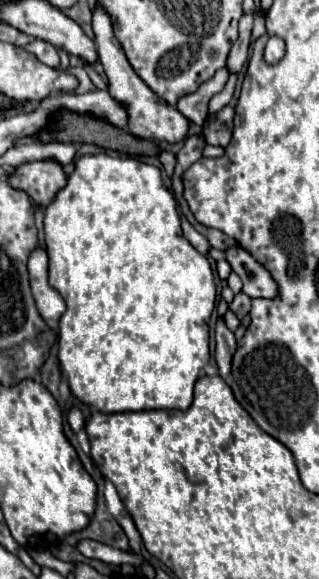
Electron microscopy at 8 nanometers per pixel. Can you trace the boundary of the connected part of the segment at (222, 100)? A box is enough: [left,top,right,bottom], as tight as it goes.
[208,74,238,118]

